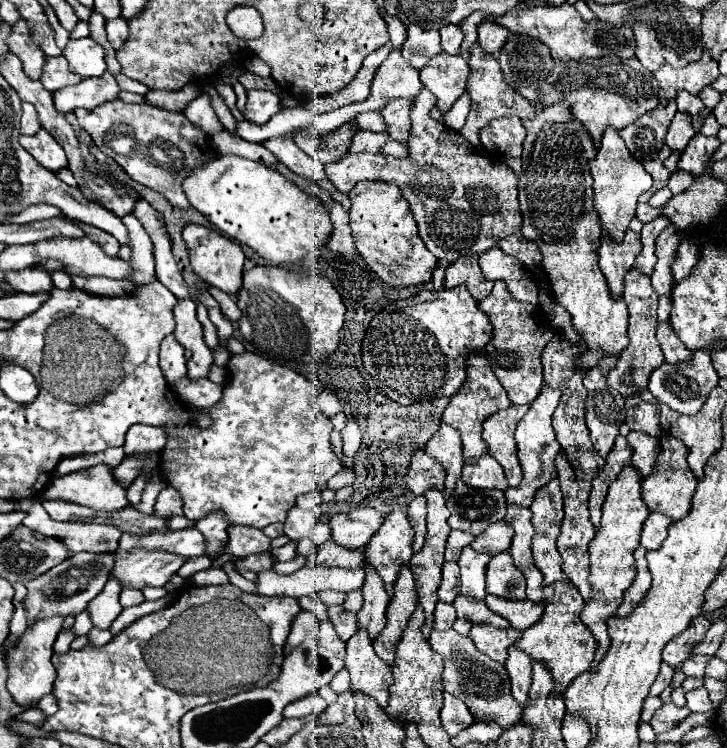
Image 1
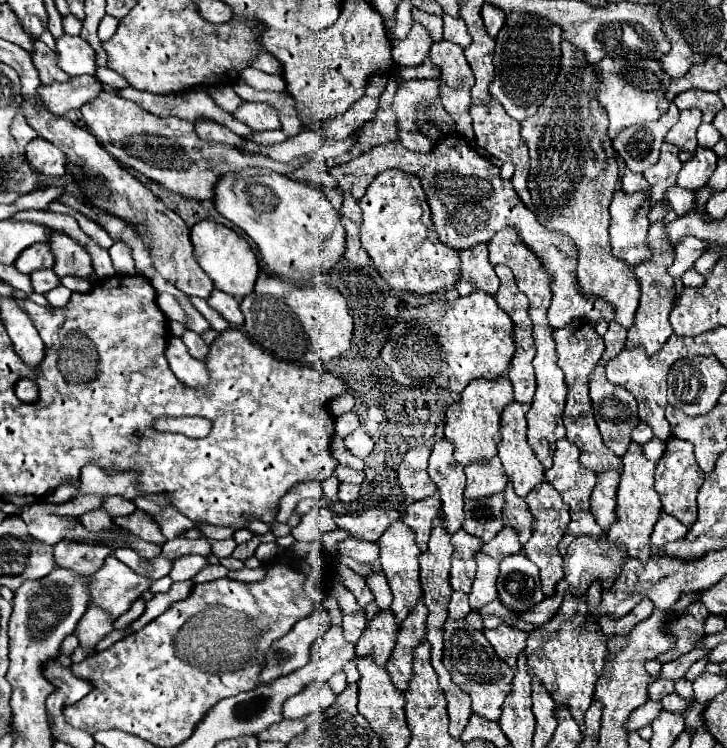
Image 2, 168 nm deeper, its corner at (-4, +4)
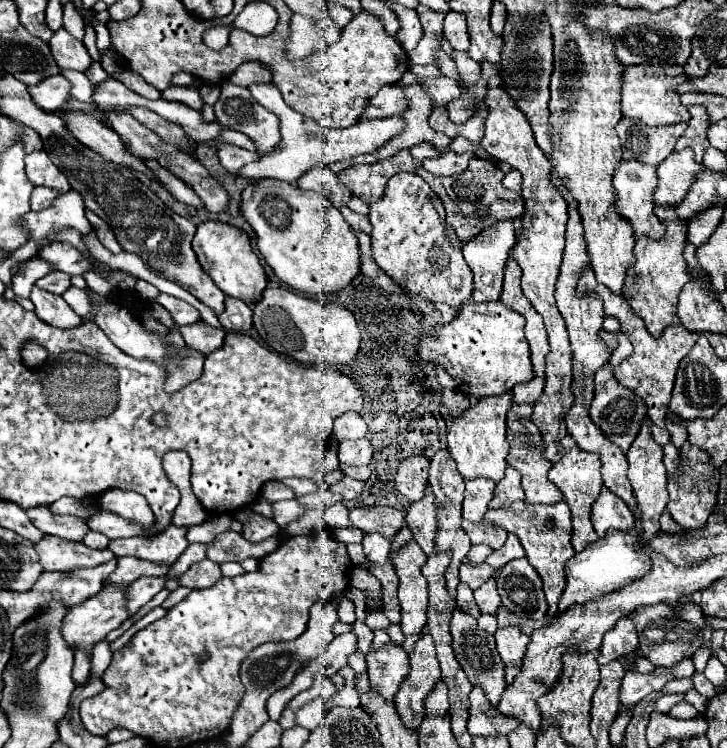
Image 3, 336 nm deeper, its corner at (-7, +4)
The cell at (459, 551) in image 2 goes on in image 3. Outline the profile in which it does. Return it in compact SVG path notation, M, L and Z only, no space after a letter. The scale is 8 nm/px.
M475 544L475 546L471 546L471 550L469 550L469 554L467 554L467 562L469 564L481 564L481 562L485 562L485 558L491 554L493 550L489 548L489 546L485 546L485 544Z

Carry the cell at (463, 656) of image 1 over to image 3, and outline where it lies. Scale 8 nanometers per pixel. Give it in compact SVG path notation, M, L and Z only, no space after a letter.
M459 610L453 612L453 620L451 620L451 636L453 636L453 652L455 652L455 658L457 662L461 664L463 672L467 674L469 682L473 686L481 686L487 700L497 706L507 682L505 682L505 666L499 658L499 652L495 648L495 638L493 634L487 634L485 630L481 630L477 626L477 620L467 616L467 614L461 614Z

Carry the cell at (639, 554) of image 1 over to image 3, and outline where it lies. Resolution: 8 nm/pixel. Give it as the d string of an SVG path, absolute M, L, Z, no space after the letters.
M625 616L617 622L617 626L611 632L605 634L597 662L599 664L609 664L611 660L617 660L623 654L629 654L629 652L635 650L637 642L639 640L637 640L635 622L629 616Z

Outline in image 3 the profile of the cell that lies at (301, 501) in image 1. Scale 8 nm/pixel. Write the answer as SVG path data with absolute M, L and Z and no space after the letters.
M287 478L283 484L289 486L295 492L297 498L299 496L305 496L305 494L313 494L313 492L319 490L319 484L317 482L311 482L309 478Z

